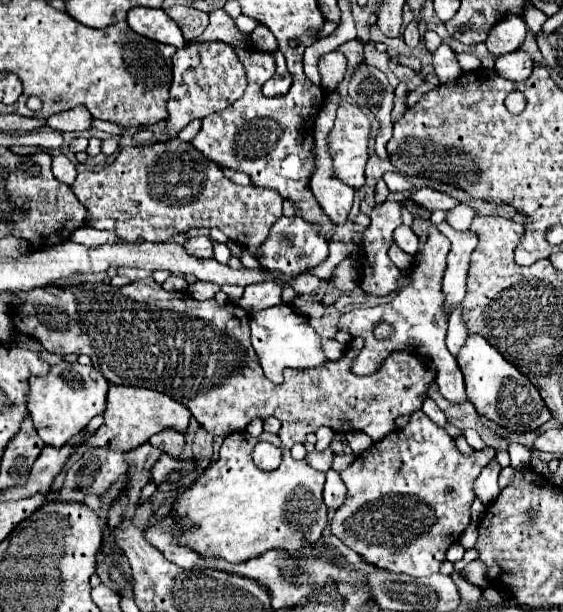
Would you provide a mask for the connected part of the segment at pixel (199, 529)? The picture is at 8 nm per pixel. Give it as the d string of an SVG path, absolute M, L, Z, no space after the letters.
M239 431L233 435L227 435L221 451L219 461L211 463L205 469L205 475L201 475L175 503L175 517L185 521L185 535L179 537L179 543L195 547L201 555L215 555L223 557L231 563L241 563L245 559L251 559L253 555L261 555L261 551L269 551L273 547L281 547L289 551L289 555L301 555L301 545L315 543L323 529L327 527L327 507L323 503L323 485L325 485L325 473L315 471L309 467L305 459L297 461L291 457L289 451L283 453L281 467L275 471L263 471L253 463L253 447L259 441L269 441L273 445L281 445L277 435L261 433L261 437L253 439L247 431Z

